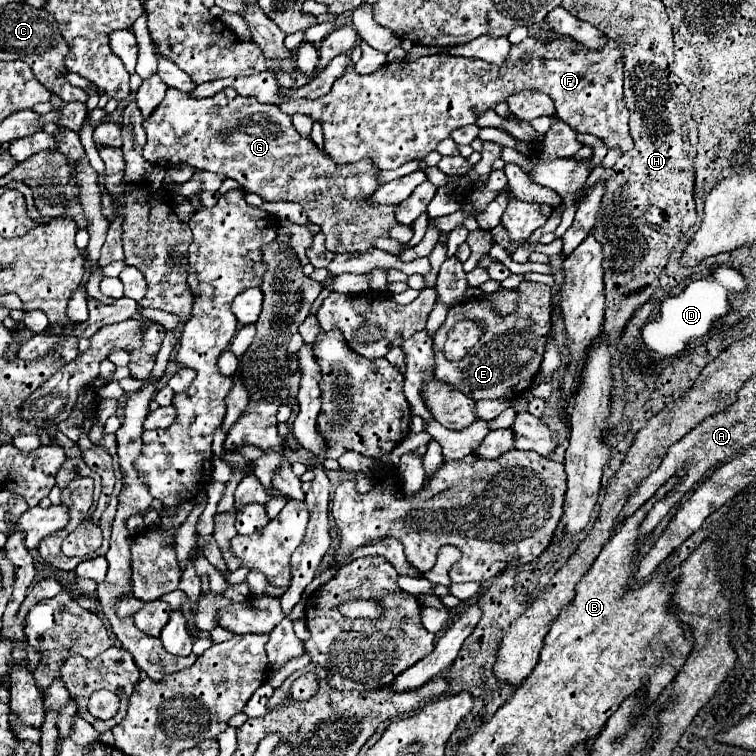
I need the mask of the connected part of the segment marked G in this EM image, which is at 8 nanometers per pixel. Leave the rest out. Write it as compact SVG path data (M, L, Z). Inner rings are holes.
M168 88L164 104L156 108L156 112L144 122L146 130L146 146L144 146L144 158L150 164L164 164L170 168L172 164L188 164L198 170L210 170L216 174L224 174L228 178L238 180L238 184L244 188L244 192L258 194L262 200L276 202L286 200L292 202L292 190L296 190L296 204L300 204L308 216L310 224L316 224L326 234L326 250L330 252L366 252L372 250L372 242L380 236L386 236L392 226L396 226L396 206L368 206L364 200L378 188L378 168L372 168L368 160L362 160L360 164L334 164L330 156L320 150L310 138L302 138L294 126L292 118L286 116L280 108L274 104L262 104L256 98L250 96L236 96L234 100L228 100L224 92L196 100L180 90ZM220 128L232 128L232 140L228 144L220 144L216 140L216 130Z

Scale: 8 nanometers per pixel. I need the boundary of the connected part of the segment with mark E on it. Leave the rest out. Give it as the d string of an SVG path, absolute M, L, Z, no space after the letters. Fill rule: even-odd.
M522 282L518 288L518 306L512 314L498 314L494 312L488 298L478 302L466 302L456 304L448 310L448 318L440 332L434 336L434 376L438 380L444 380L460 392L464 392L472 400L484 400L484 398L516 398L522 396L530 386L534 376L540 370L544 344L548 340L548 332L552 328L550 314L552 314L552 290L548 284L536 284L536 282ZM460 320L478 320L486 326L484 336L480 342L468 352L468 356L460 362L450 362L444 358L442 346L444 336L452 330L452 326Z

